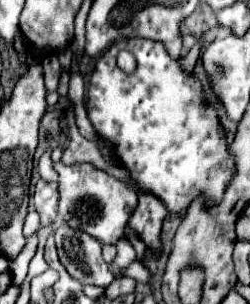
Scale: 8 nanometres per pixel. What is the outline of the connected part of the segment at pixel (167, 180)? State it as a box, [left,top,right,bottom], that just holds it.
[86,39,234,213]

